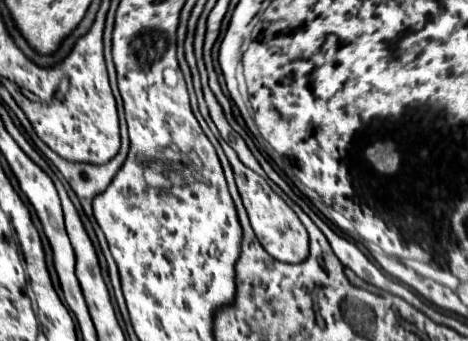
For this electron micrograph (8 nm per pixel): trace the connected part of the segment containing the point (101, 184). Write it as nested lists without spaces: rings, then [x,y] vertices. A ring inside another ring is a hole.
[[[25,114],[19,116],[19,122],[21,126],[25,128],[25,132],[31,136],[33,144],[57,166],[57,170],[63,174],[63,178],[69,182],[69,186],[73,188],[73,192],[77,194],[87,218],[91,220],[91,224],[95,224],[95,218],[93,218],[93,212],[91,212],[91,202],[97,194],[105,192],[105,188],[111,184],[113,176],[117,174],[117,170],[123,166],[125,162],[125,156],[127,156],[127,146],[121,146],[119,154],[107,162],[107,164],[101,164],[101,166],[95,166],[95,164],[77,164],[77,162],[67,162],[65,158],[59,158],[59,154],[55,154],[51,148],[47,148],[47,144],[33,132],[29,120],[25,118]]]

